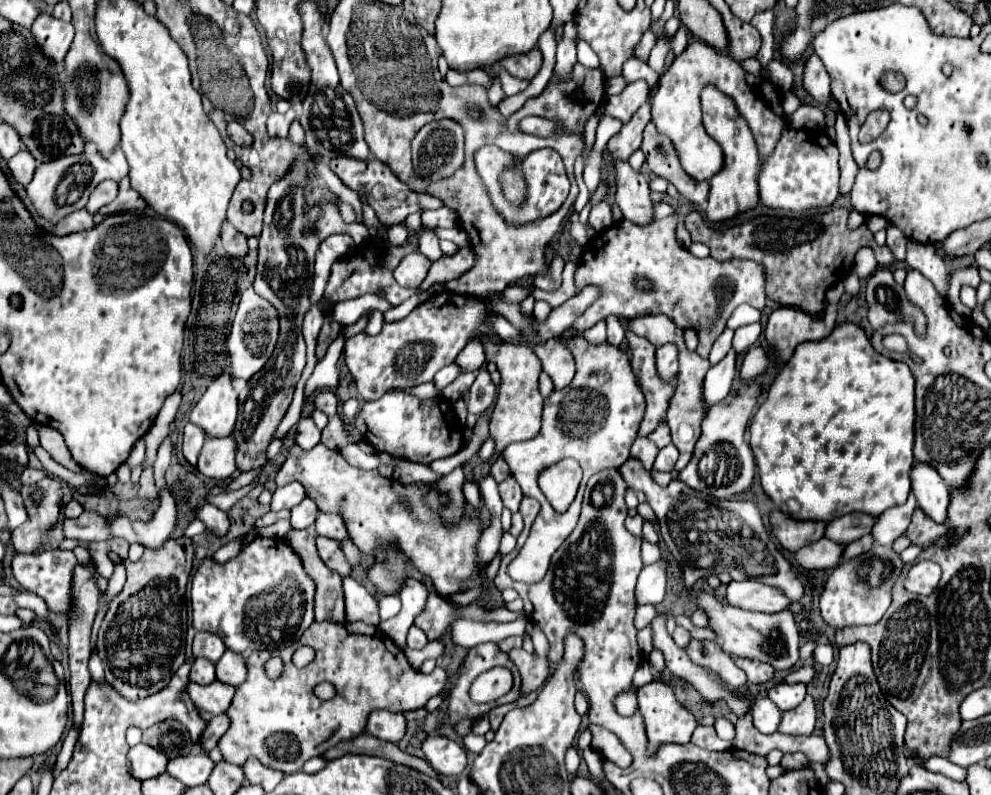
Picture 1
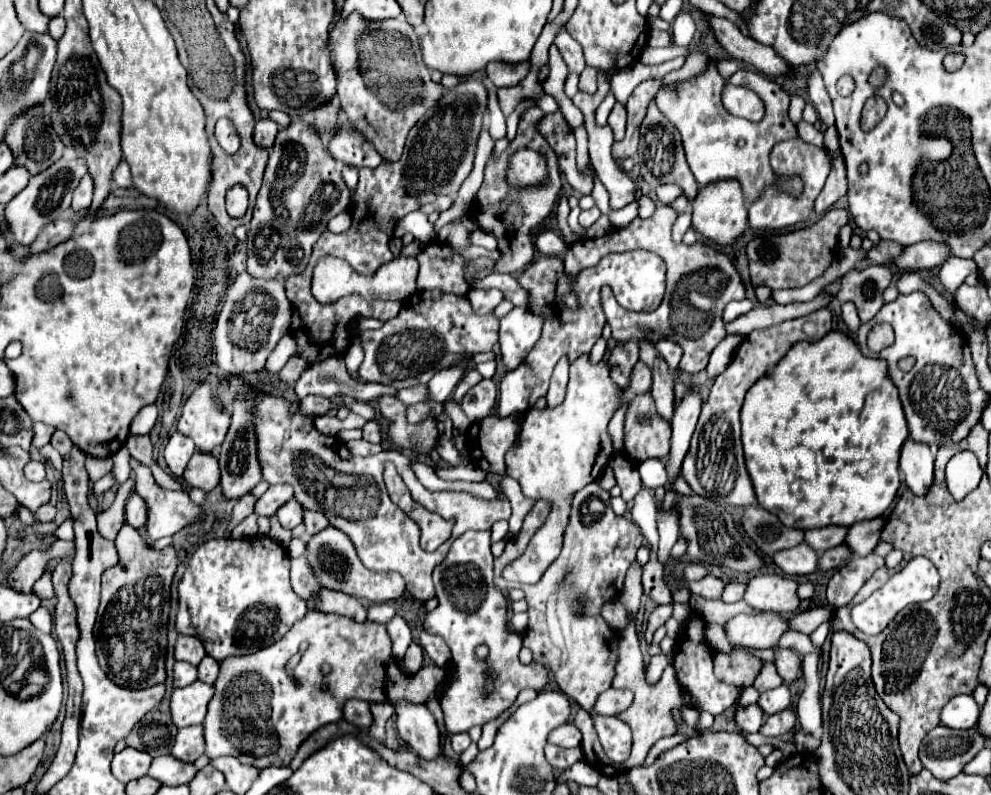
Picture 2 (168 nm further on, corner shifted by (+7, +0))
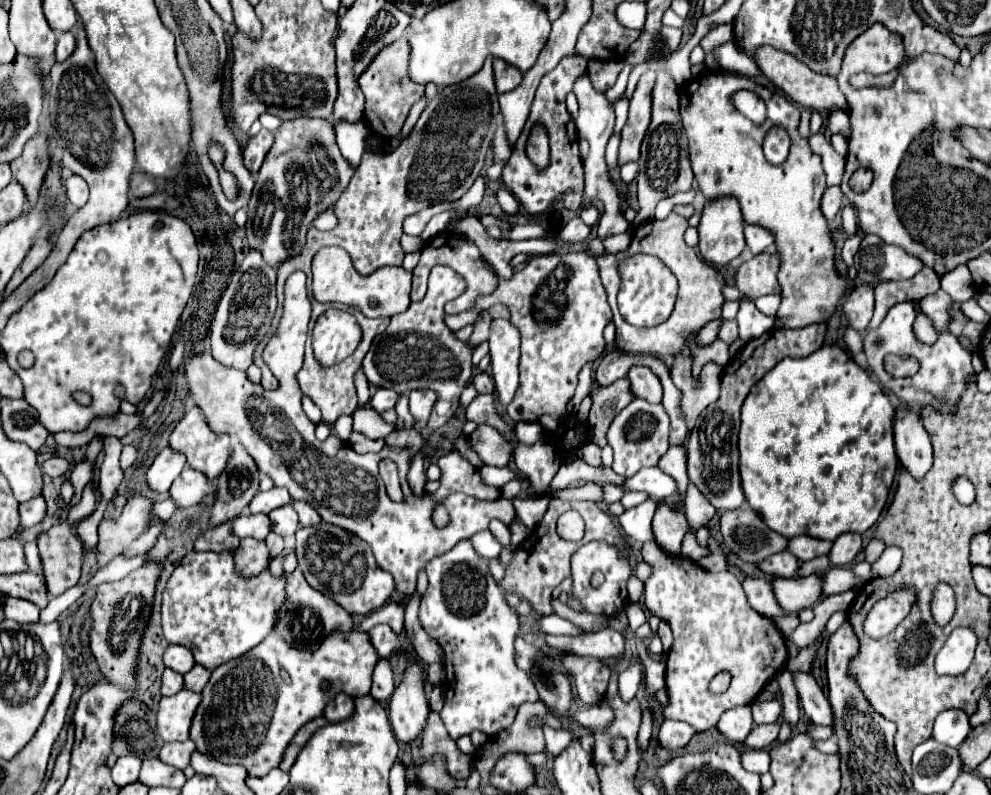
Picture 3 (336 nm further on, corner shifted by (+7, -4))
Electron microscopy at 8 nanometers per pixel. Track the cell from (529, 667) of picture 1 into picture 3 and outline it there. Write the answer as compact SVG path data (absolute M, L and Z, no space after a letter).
M470 539L458 541L450 551L426 565L428 589L420 601L420 625L434 637L446 655L444 709L440 717L452 739L480 729L488 737L514 723L516 711L526 701L538 701L534 683L514 663L514 637L518 615L504 603L486 561L474 551Z

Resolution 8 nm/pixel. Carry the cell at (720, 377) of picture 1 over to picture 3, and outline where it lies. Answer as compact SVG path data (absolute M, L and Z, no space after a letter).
M670 447L666 451L666 455L660 457L658 467L664 473L670 473L678 481L678 489L682 489L682 493L686 493L688 475L686 475L686 451L684 451L684 447Z

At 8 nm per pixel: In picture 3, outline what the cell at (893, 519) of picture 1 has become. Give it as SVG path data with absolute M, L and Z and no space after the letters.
M842 533L832 549L828 551L828 559L830 559L830 565L834 567L844 567L848 563L852 563L852 559L858 555L858 551L862 549L862 537L856 535L856 533Z

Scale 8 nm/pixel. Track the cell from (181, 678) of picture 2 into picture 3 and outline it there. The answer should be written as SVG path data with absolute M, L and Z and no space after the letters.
M164 669L160 693L162 693L164 697L170 697L170 695L176 695L180 689L182 689L182 675L174 673L172 669Z

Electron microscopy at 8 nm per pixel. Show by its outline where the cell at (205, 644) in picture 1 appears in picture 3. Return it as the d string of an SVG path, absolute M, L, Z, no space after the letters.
M168 645L168 649L164 651L164 665L184 675L194 667L194 657L190 657L190 651L182 649L180 645Z

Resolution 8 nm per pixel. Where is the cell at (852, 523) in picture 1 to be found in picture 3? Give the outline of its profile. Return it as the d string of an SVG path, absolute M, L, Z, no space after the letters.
M798 535L798 537L792 537L788 541L788 547L786 551L792 553L798 561L810 561L814 557L820 557L820 555L826 555L830 551L830 541L818 541L814 537L806 537L806 535Z

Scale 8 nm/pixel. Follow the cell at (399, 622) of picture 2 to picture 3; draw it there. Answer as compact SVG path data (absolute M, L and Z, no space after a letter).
M388 625L372 627L372 629L368 631L368 635L370 635L372 643L376 645L376 651L378 651L380 657L388 657L388 655L392 653L392 649L396 647L396 643L398 643L396 633L394 633Z

